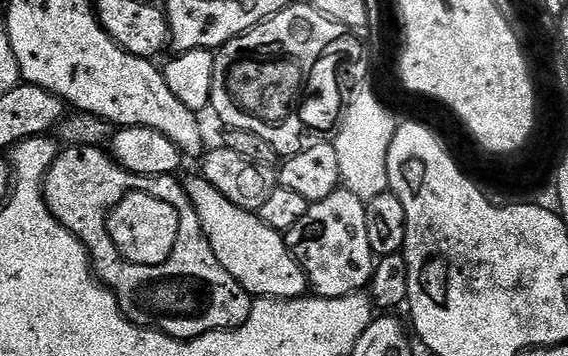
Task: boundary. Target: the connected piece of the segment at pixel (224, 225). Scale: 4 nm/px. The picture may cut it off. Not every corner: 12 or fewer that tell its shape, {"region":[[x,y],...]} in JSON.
{"region":[[202,175],[185,188],[217,263],[252,298],[308,292],[284,234]]}

